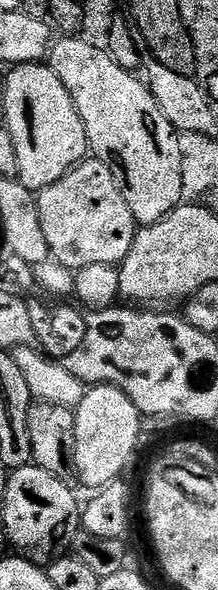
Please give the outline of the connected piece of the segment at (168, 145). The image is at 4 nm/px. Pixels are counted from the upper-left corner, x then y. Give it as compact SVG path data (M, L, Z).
M73 34L54 39L47 57L48 66L55 70L55 74L59 74L59 82L67 86L67 94L71 94L75 110L79 110L79 118L83 118L83 126L89 139L89 152L96 159L102 160L115 174L119 190L123 190L123 198L127 198L127 206L131 206L131 214L137 219L138 225L159 222L167 214L171 214L171 210L182 203L184 197L179 133L164 116L149 86L140 75L119 66L119 62L115 62L115 58L104 47L96 48L85 40L77 39L81 38Z

